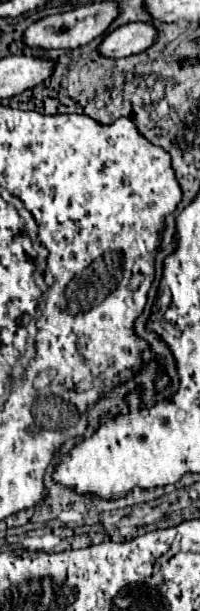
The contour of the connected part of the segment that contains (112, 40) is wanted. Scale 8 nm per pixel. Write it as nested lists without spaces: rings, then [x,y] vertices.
[[[129,23],[111,31],[99,51],[105,57],[129,57],[147,51],[157,41],[157,29],[151,23]]]

